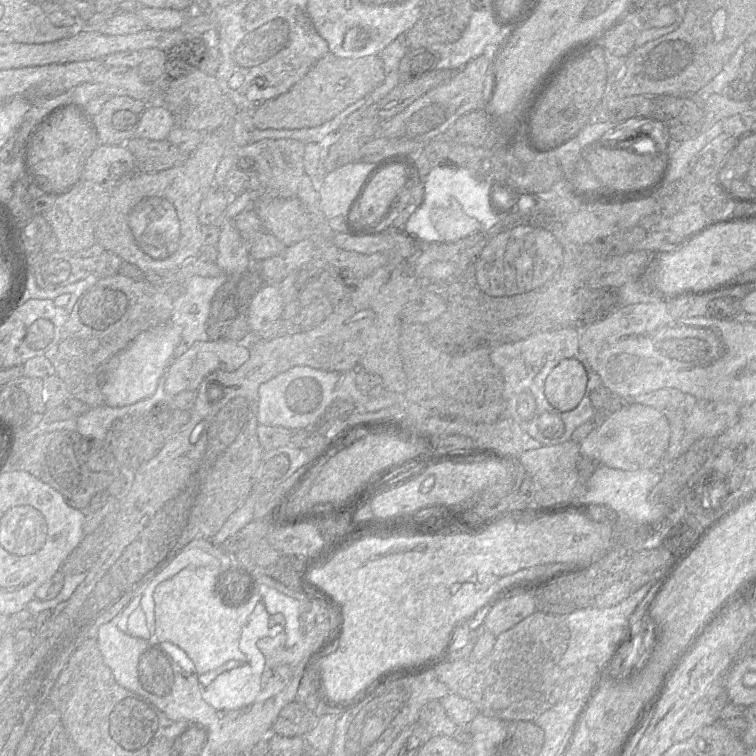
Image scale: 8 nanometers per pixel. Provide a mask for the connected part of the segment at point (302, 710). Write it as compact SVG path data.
M296 700L285 705L273 724L273 732L286 737L301 736L315 728L319 716Z

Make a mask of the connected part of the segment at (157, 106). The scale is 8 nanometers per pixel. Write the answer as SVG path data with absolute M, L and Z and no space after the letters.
M159 100L153 101L143 113L136 137L153 141L165 140L174 127L174 117L169 109Z

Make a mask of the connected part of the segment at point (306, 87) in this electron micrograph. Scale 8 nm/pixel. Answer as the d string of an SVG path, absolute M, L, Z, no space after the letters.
M328 53L318 60L290 90L264 102L253 113L256 129L303 129L320 126L351 104L365 98L385 79L379 55L341 58Z

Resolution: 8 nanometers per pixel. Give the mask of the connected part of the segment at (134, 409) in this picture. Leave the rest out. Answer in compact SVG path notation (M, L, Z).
M163 375L159 379L155 393L149 398L143 399L134 404L130 404L123 407L111 407L106 404L103 404L98 407L91 407L85 414L79 416L77 419L67 419L55 422L45 422L44 416L40 432L52 432L57 430L77 431L84 437L92 437L93 439L97 440L101 446L104 446L104 439L107 434L107 431L115 419L130 414L147 414L150 412L152 407L156 405L158 402L167 401L167 394L165 392L165 381L166 376Z

